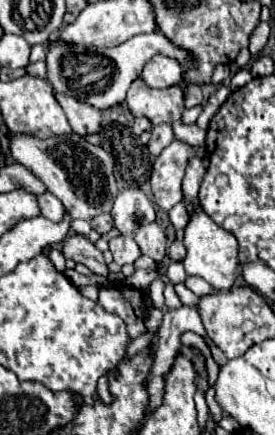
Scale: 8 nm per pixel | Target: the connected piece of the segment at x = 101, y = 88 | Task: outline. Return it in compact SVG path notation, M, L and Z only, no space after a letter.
M157 31L157 33L131 37L129 43L117 45L113 49L95 49L93 55L81 45L75 47L75 45L49 43L47 45L47 79L55 91L69 93L69 95L73 95L73 97L97 107L97 109L107 109L107 107L113 107L115 103L125 101L125 93L127 93L129 85L141 75L143 65L155 53L177 59L183 69L195 67L195 57L187 49L177 47L161 31Z

